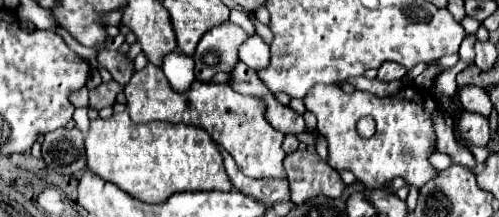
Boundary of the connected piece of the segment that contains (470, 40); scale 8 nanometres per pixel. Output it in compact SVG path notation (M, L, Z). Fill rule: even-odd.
M467 35L467 39L461 43L461 49L459 49L459 59L461 59L461 61L473 63L473 59L475 59L475 51L473 51L475 41L477 41L475 35Z

